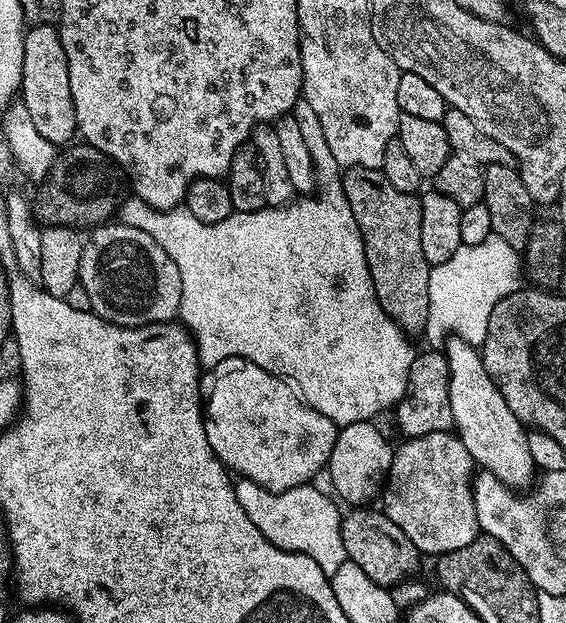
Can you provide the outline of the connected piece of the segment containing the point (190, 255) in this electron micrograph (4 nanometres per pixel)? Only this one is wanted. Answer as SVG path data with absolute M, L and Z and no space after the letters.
M304 98L298 99L291 113L298 120L299 129L302 130L303 139L307 142L310 150L311 160L314 162L316 172L315 195L306 195L304 198L294 199L292 202L282 204L279 208L263 207L254 212L235 212L222 221L208 224L199 222L194 214L188 212L184 206L175 208L152 208L144 204L142 200L129 198L129 201L122 203L119 208L120 219L127 226L135 226L135 230L143 230L167 250L167 254L179 266L179 282L181 283L181 311L179 320L184 327L188 328L194 344L197 346L197 357L201 359L202 365L206 369L213 368L219 362L223 362L232 356L242 356L255 366L263 366L263 370L273 372L282 378L291 378L292 383L299 389L302 397L315 410L319 410L324 416L339 418L340 423L372 421L377 418L380 412L385 412L389 407L400 405L406 399L409 391L409 375L411 374L411 362L415 355L415 348L412 348L410 337L401 331L401 327L385 313L381 306L381 301L375 294L375 286L371 278L371 270L367 266L367 254L365 253L365 243L359 234L359 226L355 222L355 214L351 214L351 206L347 206L347 189L341 185L342 169L335 162L335 154L327 146L327 138L323 134L323 125L319 123L319 118L315 110Z

